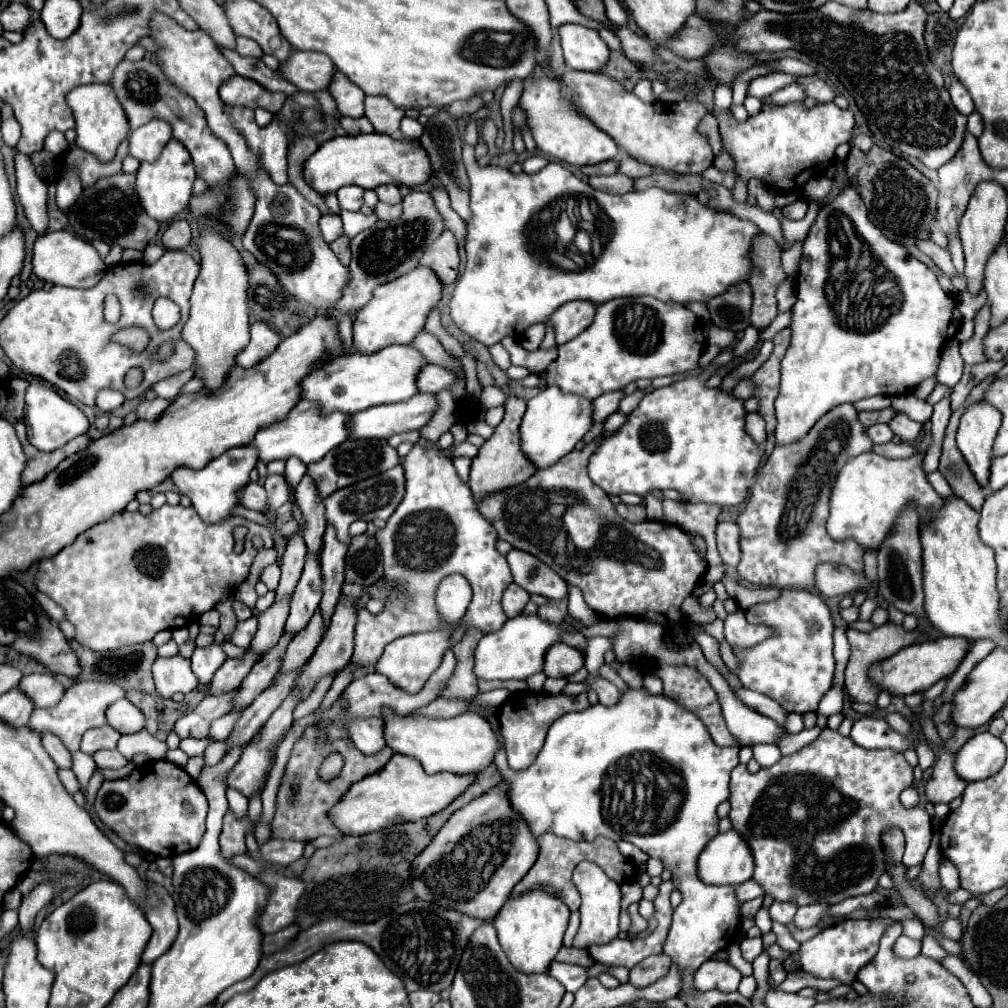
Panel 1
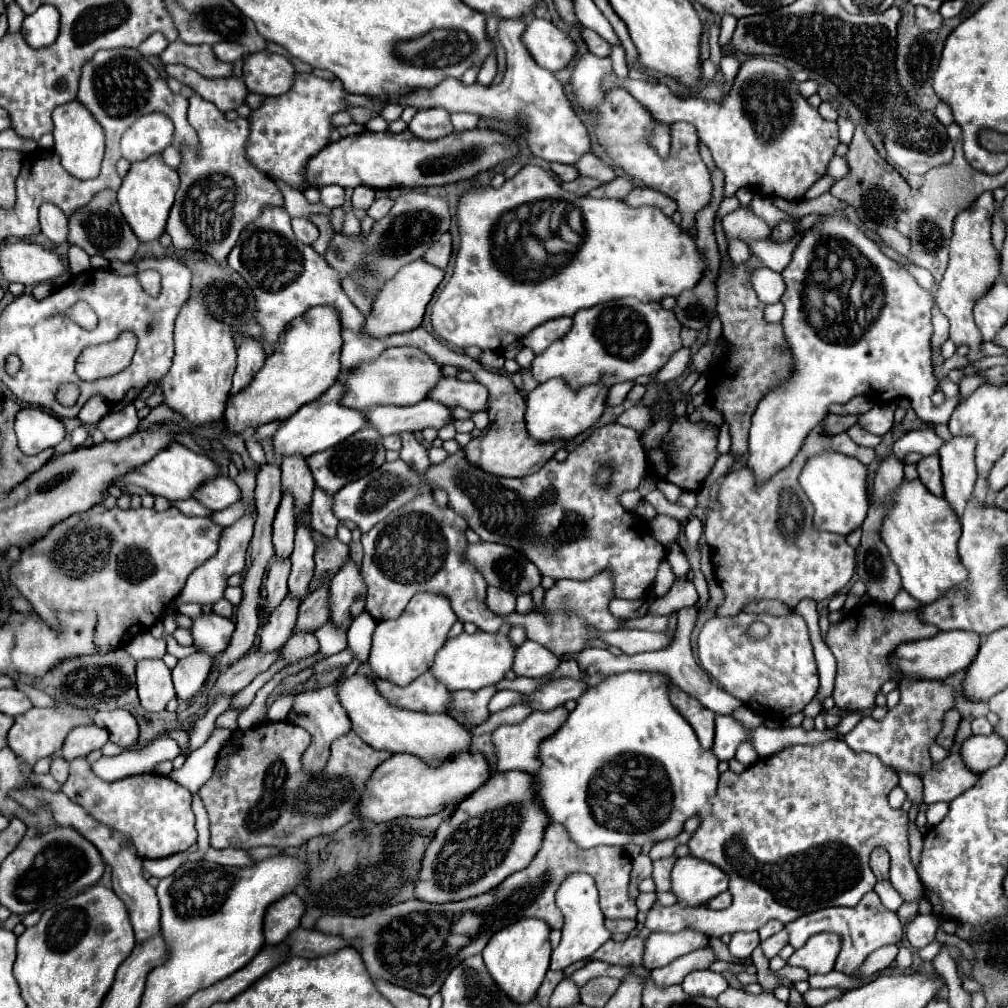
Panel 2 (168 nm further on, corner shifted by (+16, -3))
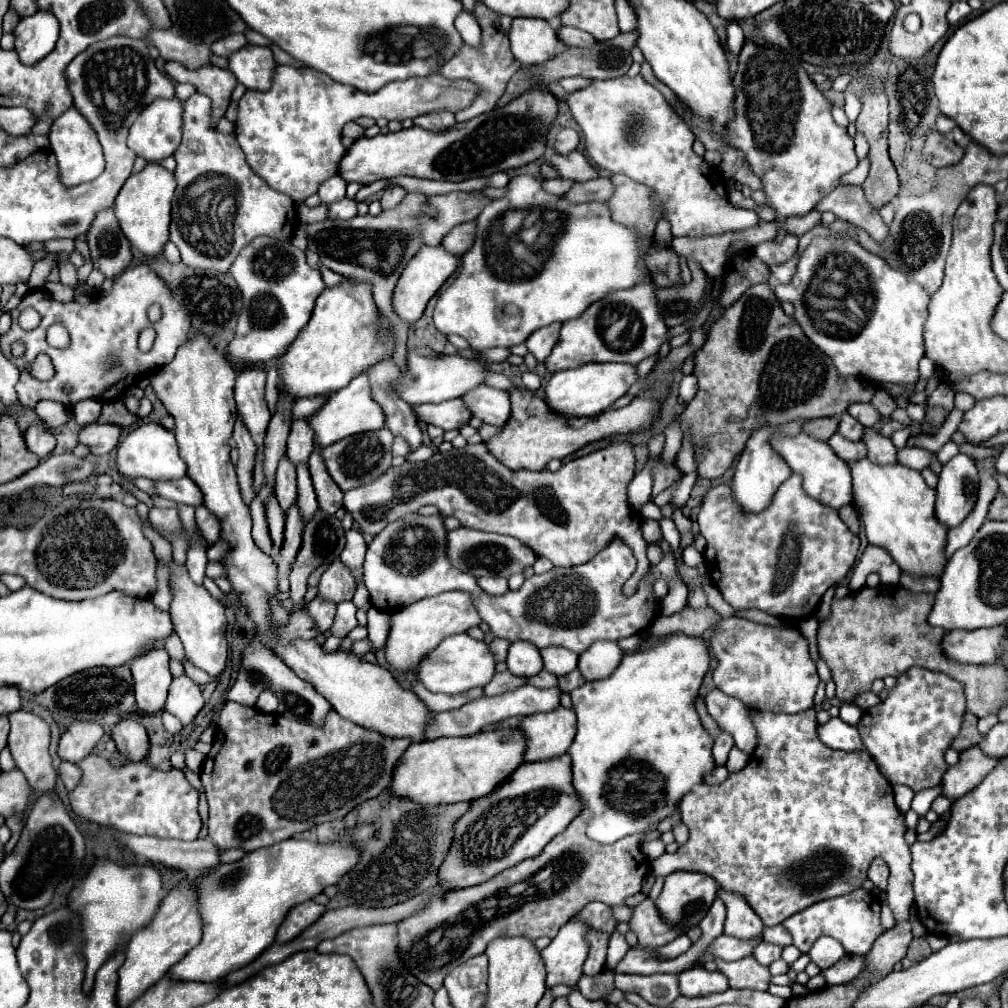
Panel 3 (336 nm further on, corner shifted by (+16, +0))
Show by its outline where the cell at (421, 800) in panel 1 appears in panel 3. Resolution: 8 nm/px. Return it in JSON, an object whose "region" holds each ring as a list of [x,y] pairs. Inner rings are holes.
{"region":[[[518,728],[478,732],[466,738],[436,738],[426,742],[412,742],[408,752],[400,758],[392,784],[392,796],[400,796],[418,804],[452,804],[468,802],[490,794],[522,764],[524,738]]]}

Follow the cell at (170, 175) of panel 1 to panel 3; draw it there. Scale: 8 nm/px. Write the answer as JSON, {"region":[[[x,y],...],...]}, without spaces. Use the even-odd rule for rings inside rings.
{"region":[[[148,162],[146,168],[138,174],[132,174],[116,196],[114,214],[120,222],[122,232],[130,240],[132,248],[156,256],[164,244],[168,242],[168,224],[170,224],[170,204],[176,190],[176,180],[170,170],[160,166],[158,162]]]}

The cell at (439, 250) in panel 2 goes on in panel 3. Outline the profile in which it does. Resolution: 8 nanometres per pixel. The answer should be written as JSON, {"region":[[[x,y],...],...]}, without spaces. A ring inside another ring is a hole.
{"region":[[[476,222],[460,224],[448,232],[448,236],[442,240],[440,246],[454,256],[462,256],[472,246],[474,234],[476,234]]]}

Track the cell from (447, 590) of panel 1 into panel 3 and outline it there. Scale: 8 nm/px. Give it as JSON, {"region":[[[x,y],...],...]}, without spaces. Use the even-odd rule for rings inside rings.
{"region":[[[442,592],[432,598],[422,598],[410,606],[404,606],[400,612],[392,614],[390,632],[384,646],[386,662],[398,672],[416,672],[416,664],[432,650],[440,640],[466,632],[470,626],[478,626],[482,620],[472,604],[468,592]]]}

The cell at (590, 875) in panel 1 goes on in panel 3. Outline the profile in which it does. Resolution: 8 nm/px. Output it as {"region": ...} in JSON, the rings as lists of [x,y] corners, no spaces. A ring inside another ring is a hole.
{"region":[[[582,918],[568,920],[556,938],[540,952],[546,962],[546,986],[552,988],[556,984],[576,986],[578,978],[582,976],[582,964],[588,956],[590,944],[586,934],[592,926]]]}

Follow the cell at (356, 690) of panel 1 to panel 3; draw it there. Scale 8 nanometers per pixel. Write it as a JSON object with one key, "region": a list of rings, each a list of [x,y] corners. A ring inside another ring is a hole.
{"region":[[[412,682],[410,690],[432,710],[432,712],[444,712],[444,710],[452,710],[452,708],[460,708],[462,704],[474,700],[474,698],[480,698],[482,696],[482,688],[472,688],[468,692],[462,692],[462,694],[456,694],[456,696],[444,696],[444,694],[432,694],[428,692],[424,686]]]}

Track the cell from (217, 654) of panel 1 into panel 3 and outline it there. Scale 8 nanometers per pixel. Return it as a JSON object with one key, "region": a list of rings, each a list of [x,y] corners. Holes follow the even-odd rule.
{"region":[[[182,674],[172,680],[166,710],[178,716],[184,726],[192,722],[192,718],[198,714],[202,706],[204,706],[204,698],[202,698],[200,686],[192,682],[188,674]]]}

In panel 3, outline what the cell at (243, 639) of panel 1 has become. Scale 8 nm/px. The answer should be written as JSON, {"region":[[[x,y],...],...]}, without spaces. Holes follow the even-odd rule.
{"region":[[[170,562],[170,586],[174,588],[174,598],[172,598],[172,606],[170,606],[170,616],[174,622],[174,630],[180,636],[186,656],[194,662],[194,666],[198,666],[200,670],[204,670],[210,676],[218,676],[224,666],[226,666],[226,658],[228,658],[228,642],[226,642],[226,614],[224,614],[224,606],[220,602],[216,602],[204,586],[196,586],[190,578],[184,566],[176,566],[174,562]]]}

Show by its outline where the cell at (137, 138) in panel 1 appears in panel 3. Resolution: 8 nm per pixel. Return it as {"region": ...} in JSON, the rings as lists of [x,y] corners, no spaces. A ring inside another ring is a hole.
{"region":[[[158,98],[152,104],[148,104],[140,116],[136,118],[136,122],[130,126],[130,134],[128,134],[128,148],[136,152],[136,156],[142,156],[146,162],[160,162],[166,156],[172,156],[174,150],[180,144],[182,132],[182,102],[178,98],[174,100],[164,100]]]}

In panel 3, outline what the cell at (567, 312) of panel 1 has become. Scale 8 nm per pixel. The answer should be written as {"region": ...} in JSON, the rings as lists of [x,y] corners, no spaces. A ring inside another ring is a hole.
{"region":[[[548,324],[548,328],[540,328],[540,330],[532,332],[532,336],[528,336],[526,348],[528,348],[528,352],[534,354],[534,358],[538,362],[542,362],[552,352],[554,344],[558,342],[560,328],[562,328],[562,324]]]}

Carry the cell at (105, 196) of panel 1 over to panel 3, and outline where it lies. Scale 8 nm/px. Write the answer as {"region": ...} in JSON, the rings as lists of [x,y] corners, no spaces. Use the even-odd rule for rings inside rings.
{"region":[[[112,208],[98,212],[86,234],[86,242],[90,246],[94,268],[98,268],[106,278],[114,278],[130,266],[132,246],[124,232],[120,232],[120,224]]]}

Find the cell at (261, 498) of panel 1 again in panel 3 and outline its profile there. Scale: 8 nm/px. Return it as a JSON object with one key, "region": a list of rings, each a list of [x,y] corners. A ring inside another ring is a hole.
{"region":[[[188,476],[174,480],[174,482],[154,482],[154,486],[162,498],[168,498],[172,502],[188,504],[188,506],[202,506],[204,504],[202,490]]]}

